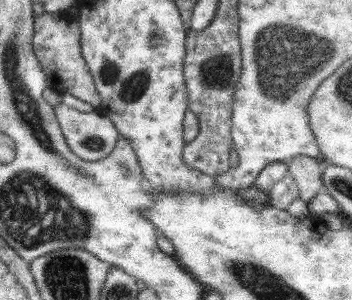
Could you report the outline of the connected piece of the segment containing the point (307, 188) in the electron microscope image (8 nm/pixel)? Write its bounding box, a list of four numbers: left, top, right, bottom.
[287,155,324,205]

